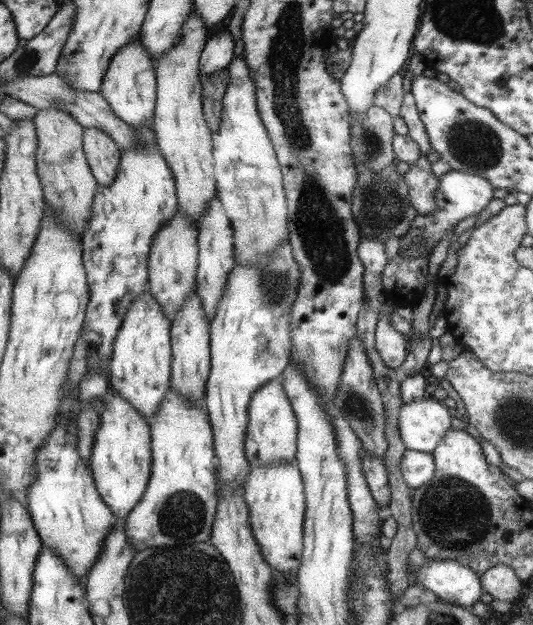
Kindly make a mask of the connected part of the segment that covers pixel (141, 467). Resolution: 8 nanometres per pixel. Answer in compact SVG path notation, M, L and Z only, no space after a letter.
M115 393L105 395L105 406L99 414L99 428L93 435L90 454L90 474L100 499L116 517L126 517L140 501L149 481L151 466L151 439L149 425L122 397Z

